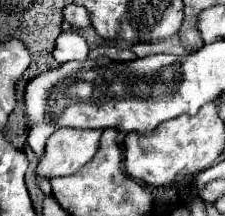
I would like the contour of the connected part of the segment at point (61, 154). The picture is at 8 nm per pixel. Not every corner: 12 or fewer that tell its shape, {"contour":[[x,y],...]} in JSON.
{"contour":[[58,129],[38,177],[76,173],[98,151],[102,131]]}

